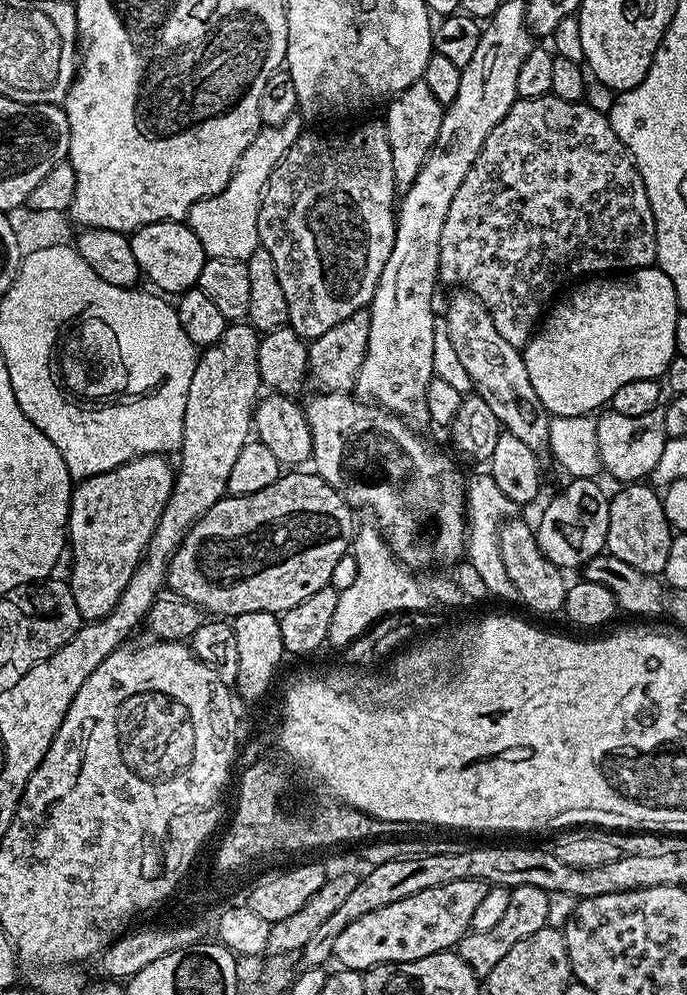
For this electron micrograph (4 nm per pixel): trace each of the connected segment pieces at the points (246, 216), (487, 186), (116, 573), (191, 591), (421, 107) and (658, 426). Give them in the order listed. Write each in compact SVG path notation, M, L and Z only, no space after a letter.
M296 114L287 118L281 125L261 127L254 142L250 142L250 146L246 146L246 150L238 158L238 166L223 192L207 200L200 200L188 211L186 223L204 244L207 257L234 258L247 262L250 254L254 254L254 250L260 247L258 238L260 197L268 185L270 174L276 169L276 164L282 162L282 158L290 150L290 146L294 146L301 131L302 120Z
M554 95L539 96L525 100L517 98L510 106L506 118L490 130L478 158L474 158L474 166L470 166L470 174L466 174L466 182L458 186L458 194L454 194L454 202L450 202L450 211L446 213L446 226L442 226L442 246L440 247L440 278L446 285L456 284L461 289L470 291L478 297L490 310L490 318L494 318L494 326L498 326L498 334L510 342L510 346L523 350L532 339L545 315L546 309L553 303L556 291L567 280L579 281L581 278L592 278L597 274L616 274L621 270L634 268L650 268L656 264L656 223L650 210L650 202L646 198L646 186L636 169L636 163L626 150L626 146L614 134L607 115L603 111L591 108L588 102L575 100L566 102Z
M160 454L139 456L114 470L81 480L73 487L72 501L68 504L66 540L70 545L70 556L72 552L70 583L81 621L100 620L106 614L110 614L118 598L122 598L126 582L130 582L134 570L139 566L172 493L174 468L164 460L167 459Z
M288 470L262 490L232 495L226 494L214 502L182 538L168 567L166 581L167 587L179 599L194 602L216 618L235 618L255 612L279 614L331 585L334 566L349 555L354 539L353 509L334 486L317 476L315 471Z
M421 78L387 101L386 108L388 113L382 117L382 123L390 142L390 158L394 158L394 178L397 189L405 190L418 178L418 170L422 170L438 138L438 130L442 130L445 105L434 98L430 86Z
M663 407L650 410L650 414L631 416L618 414L611 410L599 413L597 422L597 440L603 471L609 472L616 482L640 482L648 475L653 475L658 466L658 458L662 458L662 450L668 443L666 426L664 425Z

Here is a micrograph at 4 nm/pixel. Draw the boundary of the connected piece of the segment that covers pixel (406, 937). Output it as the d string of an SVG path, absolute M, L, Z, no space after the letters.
M483 880L446 882L446 886L418 890L418 894L402 898L402 902L390 902L390 906L382 906L382 910L362 914L362 918L350 922L350 926L338 934L332 951L335 963L338 962L340 968L352 968L363 974L379 964L414 962L426 958L426 954L455 949L469 935L474 910L478 910L478 902L482 902L488 889Z

